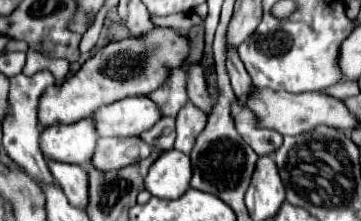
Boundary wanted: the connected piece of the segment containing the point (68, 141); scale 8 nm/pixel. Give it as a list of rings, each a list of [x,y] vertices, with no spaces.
[[[91,118],[73,124],[49,126],[39,134],[41,154],[55,162],[73,162],[85,166],[93,156],[95,144],[97,132]]]

